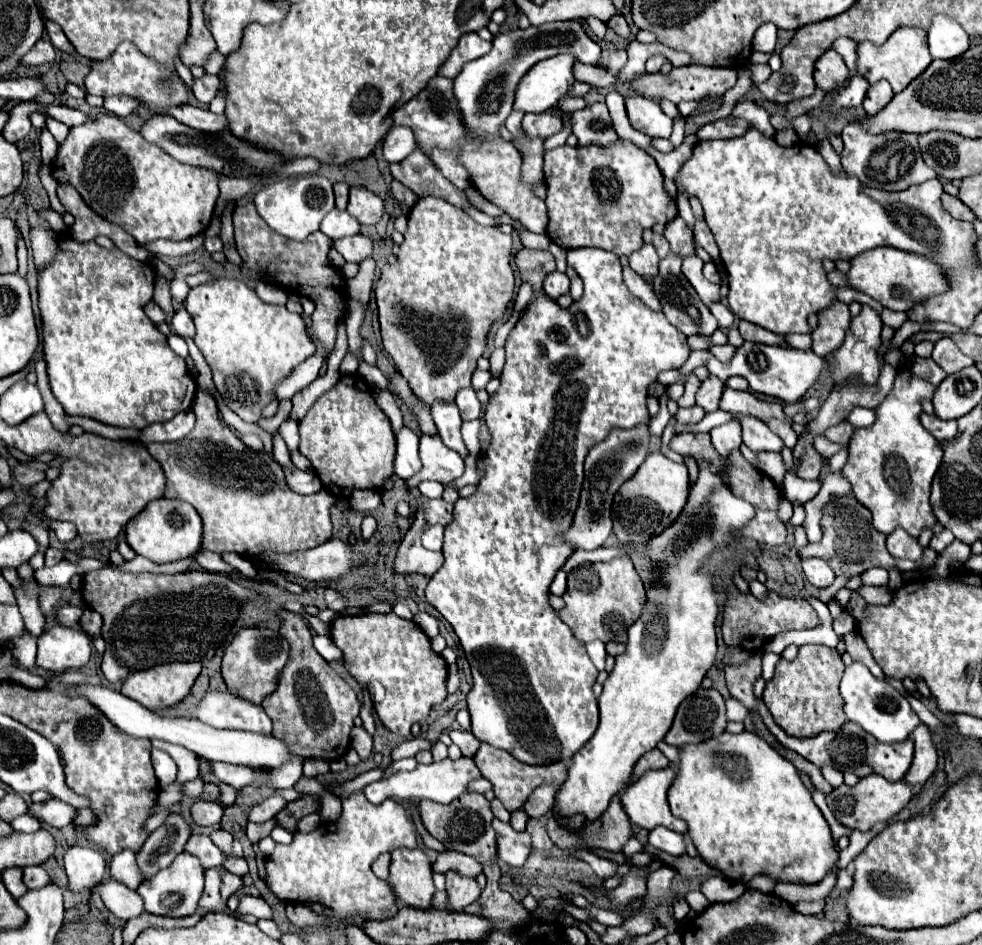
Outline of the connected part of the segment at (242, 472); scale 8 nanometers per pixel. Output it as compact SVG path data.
M198 418L194 430L178 440L166 444L148 444L148 452L160 462L166 474L166 498L178 498L190 502L202 518L202 548L222 554L236 552L248 558L260 556L264 550L296 552L324 544L332 536L330 508L334 496L320 490L310 496L292 492L284 480L282 468L266 454L248 448L220 418Z

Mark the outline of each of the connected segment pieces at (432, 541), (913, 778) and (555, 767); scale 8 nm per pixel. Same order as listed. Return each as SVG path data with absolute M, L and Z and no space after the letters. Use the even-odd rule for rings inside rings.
M432 526L422 534L422 546L426 550L442 550L442 526Z
M920 724L914 732L912 732L912 740L916 744L916 752L914 752L914 760L912 760L912 768L908 770L908 776L904 776L904 782L912 784L914 788L922 788L924 782L934 774L936 770L936 762L938 762L938 754L930 736L930 730L926 724Z
M482 744L480 750L474 756L474 762L478 766L478 770L482 772L484 778L488 778L494 786L494 794L496 798L504 804L504 808L508 812L516 812L522 808L522 804L526 802L526 798L542 784L552 784L552 786L560 786L566 780L566 762L556 762L556 764L546 764L546 766L530 766L524 762L514 760L512 754L508 754L506 750L498 750L494 746Z

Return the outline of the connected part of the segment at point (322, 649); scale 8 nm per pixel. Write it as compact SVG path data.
M314 636L314 648L324 660L340 660L340 650L332 644L328 636Z

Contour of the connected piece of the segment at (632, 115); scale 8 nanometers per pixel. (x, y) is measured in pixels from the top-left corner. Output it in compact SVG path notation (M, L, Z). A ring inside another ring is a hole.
M630 96L626 98L626 112L634 130L644 132L650 138L670 138L672 120L662 112L658 102L642 96Z

